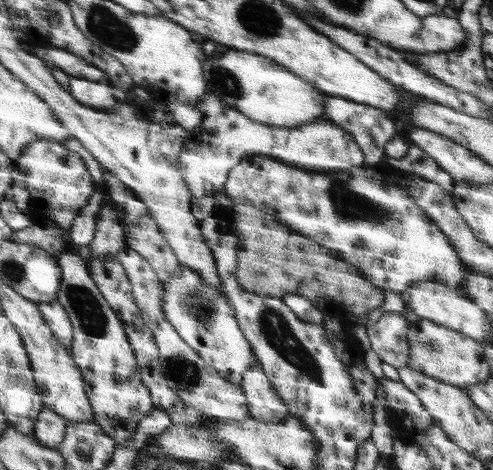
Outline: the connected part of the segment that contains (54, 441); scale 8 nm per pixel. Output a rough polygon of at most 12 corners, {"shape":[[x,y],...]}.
{"shape":[[44,408],[35,422],[34,436],[58,450],[66,436],[68,420]]}

